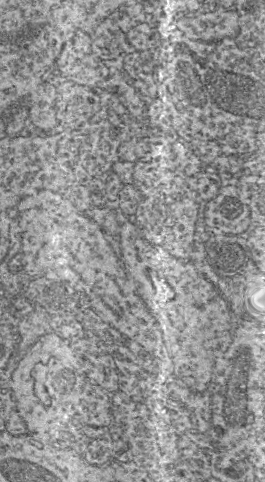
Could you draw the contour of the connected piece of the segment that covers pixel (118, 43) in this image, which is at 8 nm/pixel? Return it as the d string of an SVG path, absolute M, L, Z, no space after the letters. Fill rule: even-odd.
M105 18L96 28L92 48L102 60L125 57L129 50L126 33L111 18Z

